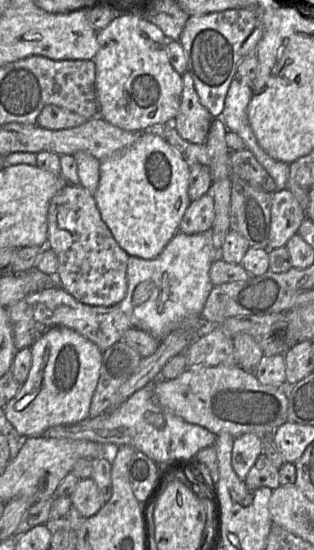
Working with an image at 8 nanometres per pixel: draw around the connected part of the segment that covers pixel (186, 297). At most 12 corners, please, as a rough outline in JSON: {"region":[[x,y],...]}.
{"region":[[210,231],[178,232],[154,259],[128,256],[117,305],[162,340],[214,287]]}

